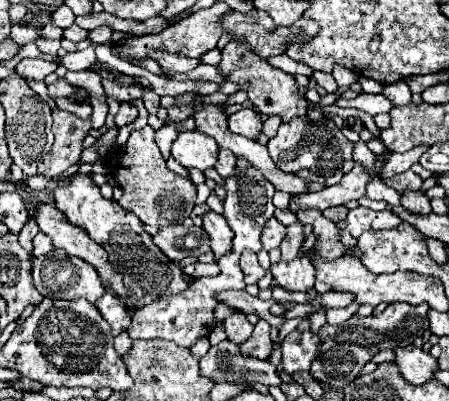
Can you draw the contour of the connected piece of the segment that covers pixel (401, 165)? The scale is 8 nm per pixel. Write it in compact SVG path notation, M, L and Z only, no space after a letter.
M418 146L414 150L408 150L404 154L400 152L388 152L384 156L384 162L382 162L382 170L380 170L380 176L386 180L386 178L392 178L400 172L406 172L414 162L420 160L420 156L426 152L428 146Z

